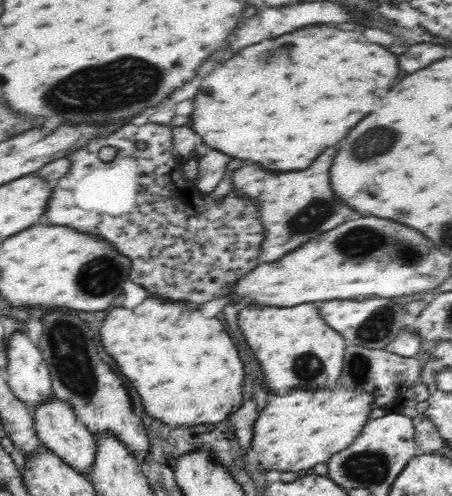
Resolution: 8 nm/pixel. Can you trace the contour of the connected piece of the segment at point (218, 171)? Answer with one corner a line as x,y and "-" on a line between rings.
212,148
197,159
198,161
198,185
201,190
214,190
216,185
226,174
228,170
228,162
234,156
220,150
219,148

